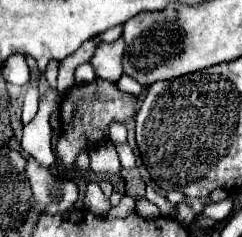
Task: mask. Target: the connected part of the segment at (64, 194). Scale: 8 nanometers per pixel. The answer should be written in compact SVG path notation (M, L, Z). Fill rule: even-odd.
M34 157L26 159L26 177L32 189L32 207L38 213L64 213L78 201L76 183L52 175Z

